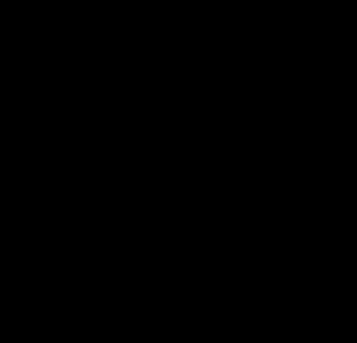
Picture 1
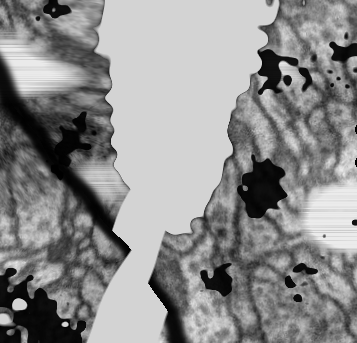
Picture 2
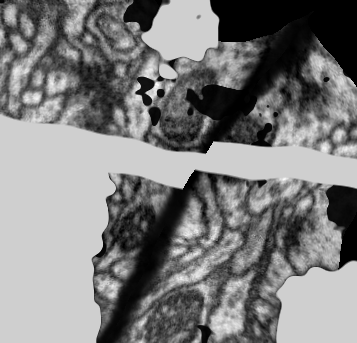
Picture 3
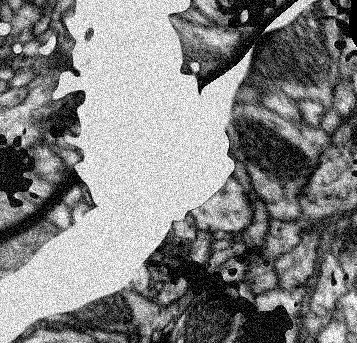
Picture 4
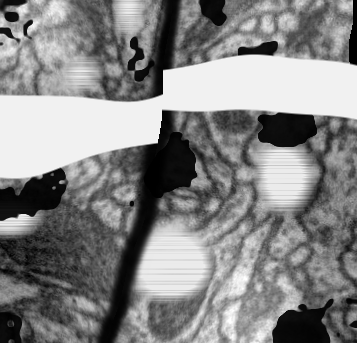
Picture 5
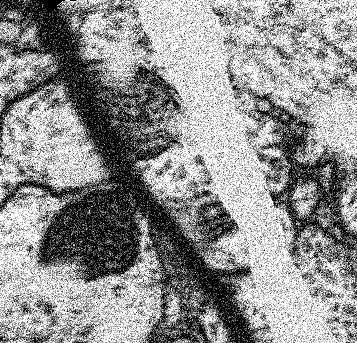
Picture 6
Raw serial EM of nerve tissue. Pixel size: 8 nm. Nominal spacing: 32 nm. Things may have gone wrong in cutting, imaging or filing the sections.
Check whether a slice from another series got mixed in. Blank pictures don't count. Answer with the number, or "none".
6

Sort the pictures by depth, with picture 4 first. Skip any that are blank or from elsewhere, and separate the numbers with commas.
4, 3, 5, 2

